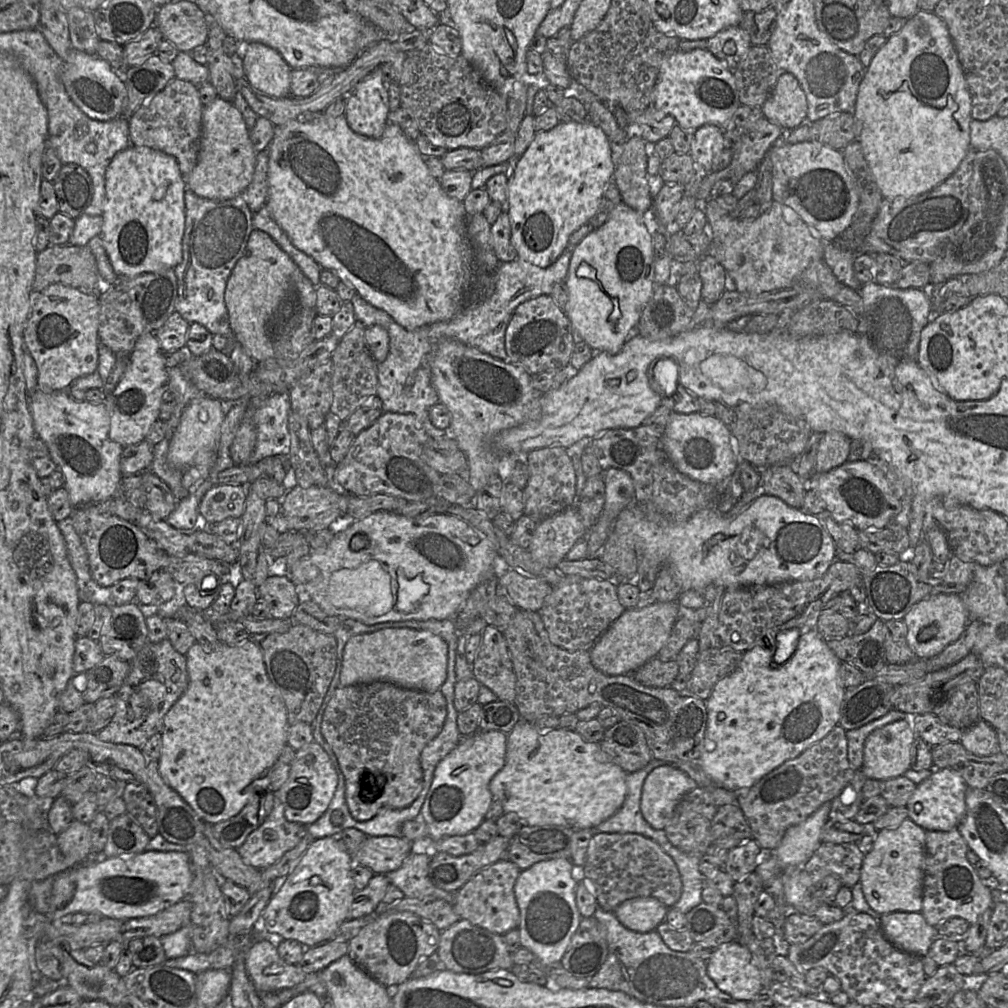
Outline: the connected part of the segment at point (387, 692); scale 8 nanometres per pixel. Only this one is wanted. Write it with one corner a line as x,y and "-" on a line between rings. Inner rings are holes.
372,682
368,684
354,684
349,686
338,686
334,691
323,715
321,722
321,733
327,743
331,746
333,752
335,753
337,760
339,762
340,768
345,779
345,796
348,809
351,816
357,821
367,821
372,819
381,808
391,808
391,809
402,809
408,807
412,804
423,788
423,770
420,763
420,755
424,747
433,740
442,730
445,718
447,715
447,702
440,691
440,689
435,692
425,692
420,690
406,689
394,685
389,682
-
365,773
373,773
375,776
377,774
382,774
386,778
386,783
382,794
373,802
367,803
362,798
361,791
361,778

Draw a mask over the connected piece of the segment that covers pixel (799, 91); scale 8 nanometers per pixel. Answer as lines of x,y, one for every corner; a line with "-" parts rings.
782,72
770,95
760,107
763,116
784,130
807,123
807,99
798,79

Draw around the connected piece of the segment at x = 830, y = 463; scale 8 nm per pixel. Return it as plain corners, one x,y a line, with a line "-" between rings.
840,431
825,432
817,449
814,472
827,472
847,462
851,440

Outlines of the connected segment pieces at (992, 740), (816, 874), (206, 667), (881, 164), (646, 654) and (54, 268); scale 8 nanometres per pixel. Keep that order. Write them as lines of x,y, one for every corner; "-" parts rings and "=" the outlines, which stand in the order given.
980,719
962,730
960,742
967,751
975,755
987,756
1000,751
995,729
=
854,842
822,843
811,858
800,867
800,883
806,887
819,885
828,875
836,875
842,885
852,888
860,882
865,854
=
250,638
237,645
228,645
219,642
212,652
205,652
202,646
195,642
185,654
188,672
188,686
181,697
175,702
164,716
162,730
161,756
158,760
158,769
163,780
175,790
205,822
214,825
236,816
257,793
269,789
272,768
282,749
288,743
287,709
278,689
267,675
262,650
258,643
=
919,9
875,54
855,103
856,139
884,199
924,194
958,169
970,147
971,109
964,71
945,22
935,13
=
669,601
626,609
589,650
593,666
609,676
631,675
648,660
656,657
665,645
678,619
679,606
677,601
=
49,245
37,253
33,296
53,283
71,287
97,288
99,273
95,256
87,245

